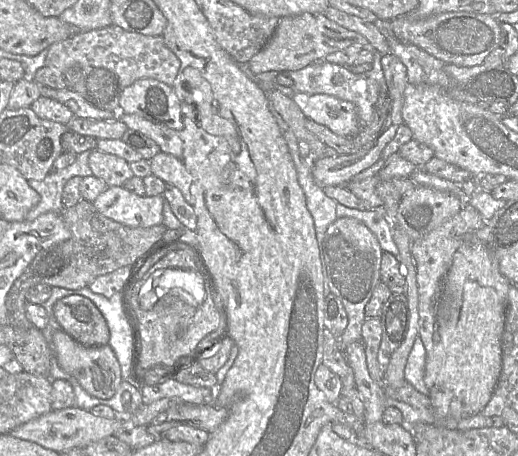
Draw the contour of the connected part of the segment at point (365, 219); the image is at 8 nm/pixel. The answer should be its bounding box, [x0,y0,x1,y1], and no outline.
[336,203,400,261]

